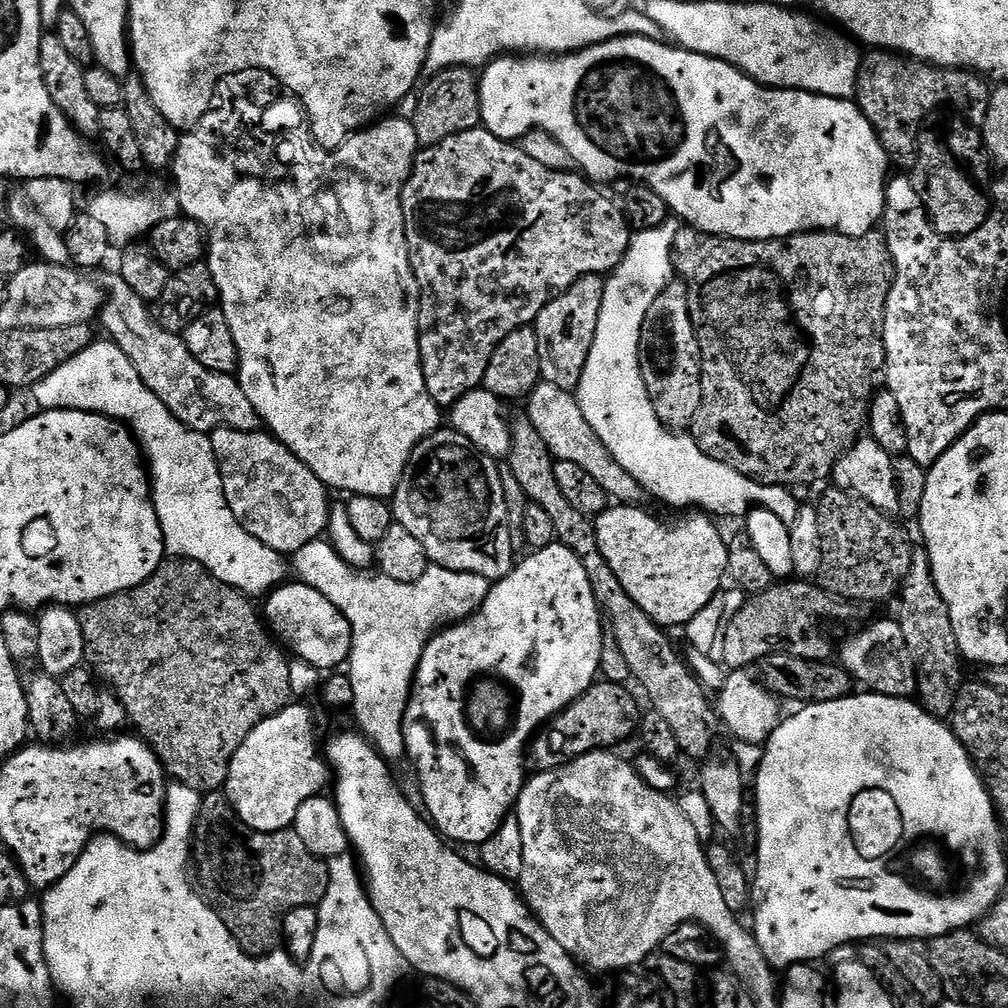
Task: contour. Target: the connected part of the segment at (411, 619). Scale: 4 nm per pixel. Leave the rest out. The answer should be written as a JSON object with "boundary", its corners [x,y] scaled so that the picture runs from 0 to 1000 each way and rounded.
{"boundary":[[[318,534],[312,536],[300,542],[292,550],[292,556],[294,556],[294,563],[292,560],[292,567],[295,567],[297,574],[301,578],[308,580],[312,585],[318,587],[323,593],[327,593],[327,597],[331,597],[331,601],[335,601],[337,608],[343,613],[343,617],[347,617],[349,622],[349,647],[345,650],[343,656],[343,670],[345,672],[345,681],[347,684],[347,702],[353,705],[353,714],[357,717],[356,725],[360,727],[366,738],[386,756],[392,756],[396,750],[402,749],[401,745],[401,713],[403,712],[403,704],[405,703],[405,693],[409,691],[409,681],[413,673],[413,666],[417,660],[417,654],[421,648],[421,643],[424,641],[425,636],[429,634],[431,628],[434,626],[435,621],[439,620],[441,617],[455,617],[468,610],[469,607],[473,607],[478,601],[478,597],[482,597],[484,592],[484,585],[486,582],[486,576],[482,573],[478,573],[478,569],[462,569],[461,567],[451,567],[450,565],[442,565],[441,563],[435,563],[427,562],[423,565],[423,569],[419,569],[419,573],[415,573],[412,579],[400,579],[399,577],[391,577],[387,573],[376,569],[366,569],[364,566],[348,563],[339,553],[337,553],[332,544],[329,543],[328,539],[324,535]]]}

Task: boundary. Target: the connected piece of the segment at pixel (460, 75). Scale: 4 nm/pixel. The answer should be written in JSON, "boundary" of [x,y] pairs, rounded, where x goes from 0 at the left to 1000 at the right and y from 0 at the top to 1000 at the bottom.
{"boundary":[[[467,66],[443,67],[433,75],[426,75],[420,80],[416,91],[407,118],[418,145],[437,143],[450,133],[477,126],[476,81]]]}

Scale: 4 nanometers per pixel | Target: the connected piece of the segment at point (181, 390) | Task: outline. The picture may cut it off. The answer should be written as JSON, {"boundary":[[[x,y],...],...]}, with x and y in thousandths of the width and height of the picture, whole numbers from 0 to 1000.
{"boundary":[[[117,272],[101,278],[105,297],[101,307],[101,318],[107,324],[106,332],[118,343],[121,351],[133,359],[133,367],[161,395],[161,399],[173,411],[173,415],[194,429],[209,430],[215,423],[253,429],[259,424],[258,412],[248,403],[248,395],[240,387],[237,376],[225,369],[213,369],[185,347],[182,332],[165,327],[149,309],[148,299],[143,298]]]}

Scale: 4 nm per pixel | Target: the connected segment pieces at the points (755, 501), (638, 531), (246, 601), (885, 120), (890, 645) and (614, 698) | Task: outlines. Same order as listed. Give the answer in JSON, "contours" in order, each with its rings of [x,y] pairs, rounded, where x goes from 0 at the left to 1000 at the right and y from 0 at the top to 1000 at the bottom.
{"contours":[[[[660,220],[652,226],[636,226],[623,241],[619,259],[608,266],[599,280],[597,296],[597,312],[593,312],[593,327],[589,331],[589,343],[585,343],[585,355],[581,355],[581,367],[577,367],[575,382],[569,390],[572,399],[577,403],[577,411],[581,411],[581,419],[589,423],[589,431],[597,435],[601,446],[609,450],[613,462],[628,472],[640,487],[652,492],[659,500],[668,500],[671,504],[679,504],[682,500],[690,500],[691,505],[705,510],[707,513],[737,513],[747,502],[753,502],[772,510],[776,518],[785,522],[790,517],[795,501],[785,492],[783,485],[777,480],[756,480],[745,476],[732,466],[712,458],[700,451],[690,441],[686,432],[662,425],[649,411],[649,403],[645,399],[645,391],[641,387],[641,379],[635,366],[635,332],[637,319],[641,319],[641,312],[645,304],[649,304],[649,296],[657,292],[669,274],[669,255],[667,241],[671,235],[671,226]]],[[[604,502],[589,516],[597,554],[605,558],[605,565],[621,581],[621,589],[660,625],[674,619],[682,621],[696,601],[711,594],[710,586],[720,575],[720,532],[710,525],[711,517],[705,511],[694,506],[688,509],[684,516],[675,516],[668,524],[646,512],[639,502]]],[[[167,554],[157,562],[157,565],[153,565],[153,569],[149,569],[149,573],[145,573],[145,577],[124,587],[109,589],[105,593],[95,595],[92,599],[84,599],[77,607],[83,630],[83,641],[88,652],[95,651],[93,663],[98,674],[102,678],[104,675],[107,678],[104,680],[119,694],[119,699],[125,704],[129,718],[136,722],[132,723],[137,727],[139,733],[145,735],[153,744],[164,767],[170,773],[172,770],[176,779],[188,780],[195,788],[216,786],[225,779],[226,757],[232,752],[236,740],[240,740],[240,736],[244,736],[248,727],[264,712],[268,712],[286,701],[292,690],[289,685],[287,652],[282,652],[283,644],[275,638],[269,626],[264,622],[255,600],[253,603],[250,599],[253,598],[242,588],[237,587],[232,581],[212,573],[212,569],[208,569],[208,565],[204,565],[196,558],[182,554]]],[[[861,50],[856,53],[853,68],[849,74],[848,102],[852,103],[855,113],[867,125],[873,138],[873,144],[882,156],[889,157],[896,151],[904,152],[909,142],[909,132],[912,131],[918,116],[925,114],[934,105],[941,103],[955,118],[965,124],[975,124],[978,117],[978,105],[982,101],[982,83],[979,78],[973,77],[969,72],[953,69],[951,67],[930,67],[928,63],[918,63],[905,56],[880,50]]],[[[888,613],[869,615],[849,627],[837,640],[832,640],[831,655],[835,662],[845,670],[850,680],[873,690],[909,690],[909,666],[899,641],[899,632],[895,630],[895,621]]],[[[592,677],[582,683],[576,690],[549,710],[526,738],[527,749],[532,749],[532,762],[543,764],[556,762],[588,744],[607,744],[618,734],[623,734],[635,721],[637,701],[626,687],[626,682],[618,679]]]]}

